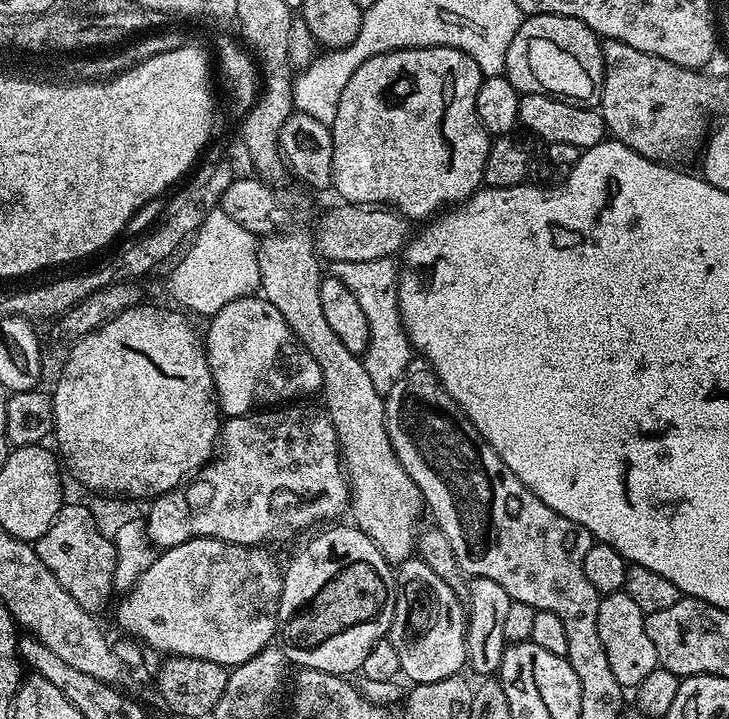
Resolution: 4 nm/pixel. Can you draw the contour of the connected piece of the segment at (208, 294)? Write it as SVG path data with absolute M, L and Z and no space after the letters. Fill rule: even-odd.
M219 206L213 207L213 212L203 213L193 248L180 256L172 272L172 290L179 307L211 318L222 306L251 297L260 287L257 247L257 237L250 230L242 230Z

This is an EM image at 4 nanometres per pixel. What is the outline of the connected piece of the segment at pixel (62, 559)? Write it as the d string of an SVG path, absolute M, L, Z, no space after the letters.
M61 504L56 521L50 526L50 530L46 530L46 534L42 534L42 538L34 541L34 547L38 558L54 574L62 589L84 609L96 610L114 592L112 579L116 565L116 545L102 534L102 530L98 530L86 506Z

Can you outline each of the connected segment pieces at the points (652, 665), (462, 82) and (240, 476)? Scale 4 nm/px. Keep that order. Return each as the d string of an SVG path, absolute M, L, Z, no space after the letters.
M609 592L601 595L598 606L598 638L602 638L602 647L606 649L606 658L610 661L610 670L618 678L620 687L625 690L635 689L637 684L650 674L658 665L654 642L646 634L646 614L623 592Z
M446 46L398 48L395 52L383 52L377 56L371 56L366 62L362 62L362 66L358 66L358 70L354 70L350 82L346 82L346 90L342 90L342 98L338 102L338 114L334 114L334 122L330 125L332 145L334 146L332 188L340 195L339 199L350 204L391 206L401 216L412 222L415 220L427 221L429 218L435 217L441 210L462 204L470 199L484 184L484 167L490 143L488 131L484 129L476 113L476 99L481 79L480 68L472 58L462 50Z
M292 402L287 406L272 406L267 410L253 410L246 416L230 416L223 421L220 434L218 437L219 452L216 459L213 459L202 472L202 477L210 484L212 492L205 501L203 507L207 516L198 516L192 520L192 528L190 528L190 518L186 524L186 506L180 500L174 502L174 498L155 497L146 512L145 535L153 544L158 544L160 548L172 548L174 545L180 545L182 542L193 540L195 537L210 536L217 540L226 541L228 544L240 544L248 547L259 545L260 540L264 540L267 536L288 536L291 532L296 532L299 528L308 528L311 524L316 524L319 520L328 520L324 522L332 522L335 516L340 516L349 511L350 508L350 489L348 486L348 477L345 473L343 463L340 459L340 445L336 443L336 431L332 425L332 419L328 417L327 411L323 407L315 408L312 404L296 404L300 402Z

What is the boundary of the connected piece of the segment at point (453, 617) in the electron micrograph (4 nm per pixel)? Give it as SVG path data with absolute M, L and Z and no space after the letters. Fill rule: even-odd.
M419 558L399 561L394 584L396 605L387 639L392 641L394 650L398 650L401 673L408 675L413 685L457 675L459 668L463 669L466 664L465 605L460 604L453 590Z

